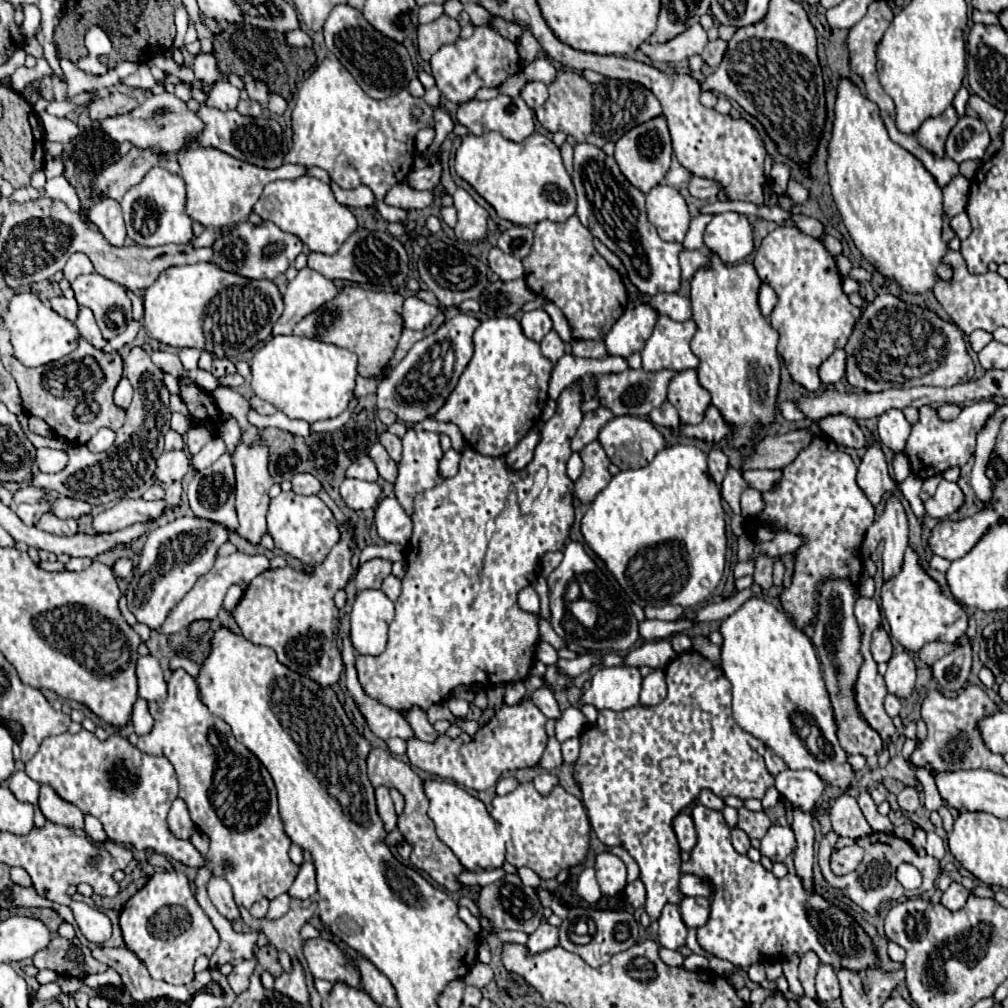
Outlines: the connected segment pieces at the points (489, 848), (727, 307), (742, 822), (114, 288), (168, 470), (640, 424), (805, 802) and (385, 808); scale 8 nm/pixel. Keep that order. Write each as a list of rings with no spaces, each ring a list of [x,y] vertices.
[[[426,780],[424,790],[430,798],[428,816],[436,824],[438,838],[456,854],[460,864],[470,872],[502,868],[502,864],[506,862],[504,860],[504,854],[506,854],[504,840],[498,836],[496,822],[488,814],[486,806],[478,798],[470,796],[466,790],[462,790],[460,786],[448,780]]]
[[[708,250],[708,264],[698,268],[690,280],[690,306],[698,332],[692,338],[692,352],[700,358],[698,380],[712,394],[712,404],[720,408],[724,420],[732,424],[732,446],[744,446],[758,424],[768,424],[776,412],[776,392],[780,384],[780,362],[776,354],[778,332],[760,314],[758,290],[760,278],[752,262],[724,264],[716,252]]]
[[[746,808],[738,810],[738,826],[748,834],[748,838],[762,838],[772,826],[766,812],[750,812]]]
[[[88,274],[76,278],[72,290],[78,304],[94,312],[104,338],[114,338],[126,330],[126,324],[132,320],[132,306],[120,284],[100,274]]]
[[[172,450],[172,452],[164,452],[158,460],[156,460],[156,480],[170,484],[176,480],[182,480],[184,474],[190,470],[190,456],[184,450]]]
[[[618,416],[604,426],[598,436],[612,464],[620,470],[642,468],[668,446],[660,430],[650,422],[636,416]]]
[[[782,770],[776,776],[776,790],[792,806],[810,812],[820,800],[826,784],[812,770]]]
[[[378,786],[376,788],[376,806],[378,806],[378,814],[384,822],[384,828],[390,832],[396,828],[396,812],[394,812],[394,804],[390,798],[390,792],[386,786]]]

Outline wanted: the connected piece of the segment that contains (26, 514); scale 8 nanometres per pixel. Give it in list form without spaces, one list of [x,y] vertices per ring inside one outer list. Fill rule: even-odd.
[[[38,502],[38,504],[18,504],[16,506],[16,514],[18,518],[26,524],[26,526],[36,526],[36,522],[40,520],[40,516],[44,512],[48,512],[48,502]]]

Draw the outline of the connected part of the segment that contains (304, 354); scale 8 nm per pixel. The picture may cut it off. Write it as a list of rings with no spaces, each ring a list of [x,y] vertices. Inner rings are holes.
[[[280,334],[272,336],[272,340],[254,352],[250,362],[252,390],[258,398],[274,404],[288,418],[300,418],[314,424],[346,410],[348,402],[354,398],[354,380],[358,376],[356,364],[358,358],[346,348]]]

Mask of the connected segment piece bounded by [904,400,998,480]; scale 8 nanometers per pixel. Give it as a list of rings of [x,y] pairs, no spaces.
[[[992,400],[974,402],[972,406],[962,408],[960,416],[950,422],[942,422],[932,406],[920,406],[918,408],[918,422],[912,424],[912,432],[910,432],[906,448],[904,448],[904,454],[910,460],[912,474],[918,476],[920,480],[926,480],[930,476],[942,474],[944,470],[948,470],[952,466],[962,468],[976,450],[976,434],[984,428],[986,420],[996,410],[996,406],[998,404],[994,404]]]

